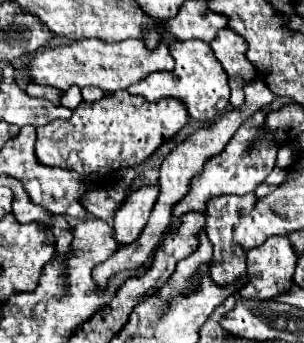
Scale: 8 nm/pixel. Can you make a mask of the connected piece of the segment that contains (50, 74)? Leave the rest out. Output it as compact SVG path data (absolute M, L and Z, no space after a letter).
M84 39L72 41L54 49L44 49L26 61L28 81L36 81L38 85L52 85L62 91L70 89L72 85L78 87L100 87L102 91L118 91L126 89L128 85L148 77L154 71L172 71L174 59L168 53L168 45L160 43L158 49L148 51L140 39L126 39L118 43L106 43L100 39Z

